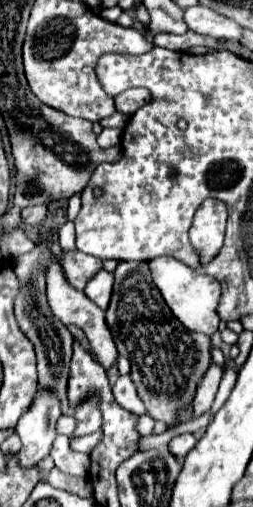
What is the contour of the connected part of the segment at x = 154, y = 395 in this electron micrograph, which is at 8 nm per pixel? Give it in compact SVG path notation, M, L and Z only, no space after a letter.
M139 261L117 265L105 321L119 355L131 361L131 379L137 385L137 393L145 403L147 413L153 419L167 423L167 429L177 427L179 411L193 403L197 387L211 365L211 337L193 333L175 319L155 287L147 263Z

